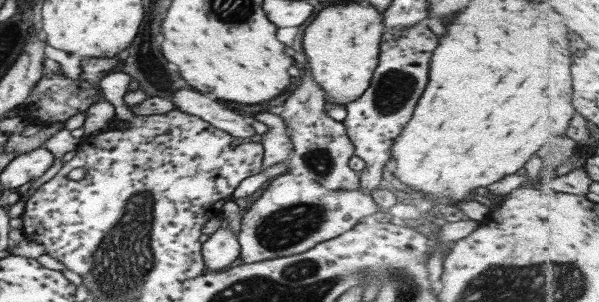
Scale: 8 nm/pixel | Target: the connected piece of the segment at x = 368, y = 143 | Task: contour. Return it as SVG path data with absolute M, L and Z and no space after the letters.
M426 20L404 29L385 29L380 44L379 62L374 70L369 88L358 99L345 105L346 117L342 123L351 144L354 146L355 155L366 162L364 170L359 172L359 192L363 192L367 196L372 196L372 191L378 189L379 184L384 182L381 177L383 166L386 166L386 163L392 158L391 147L409 122L417 101L427 86L430 58L435 48L437 48L437 38L427 27Z

